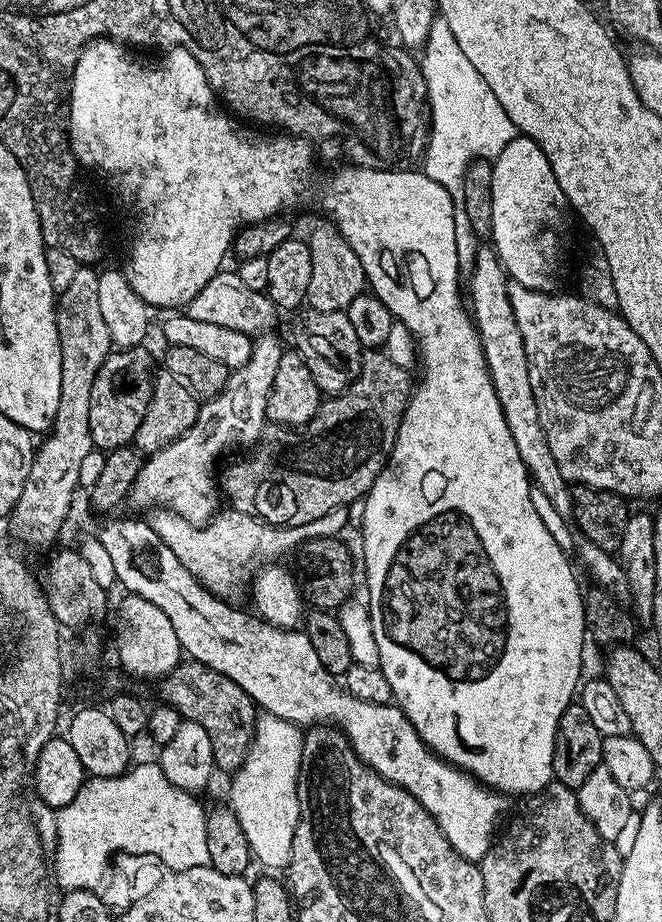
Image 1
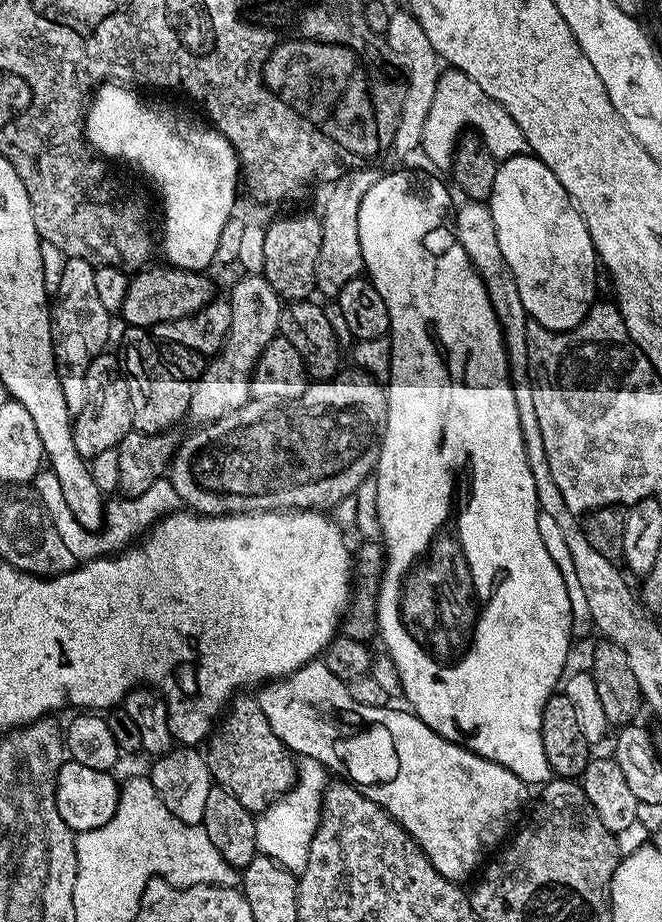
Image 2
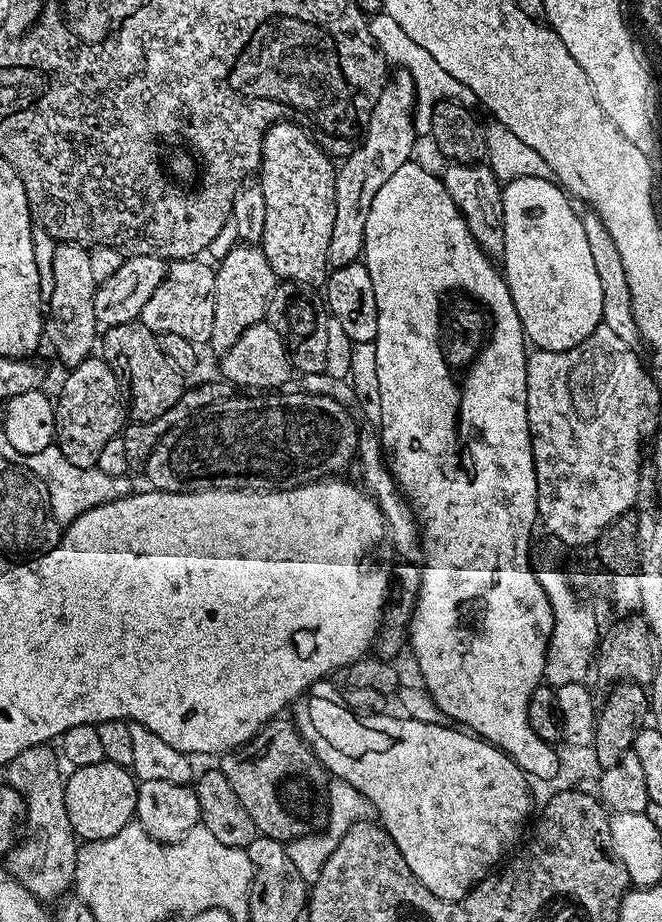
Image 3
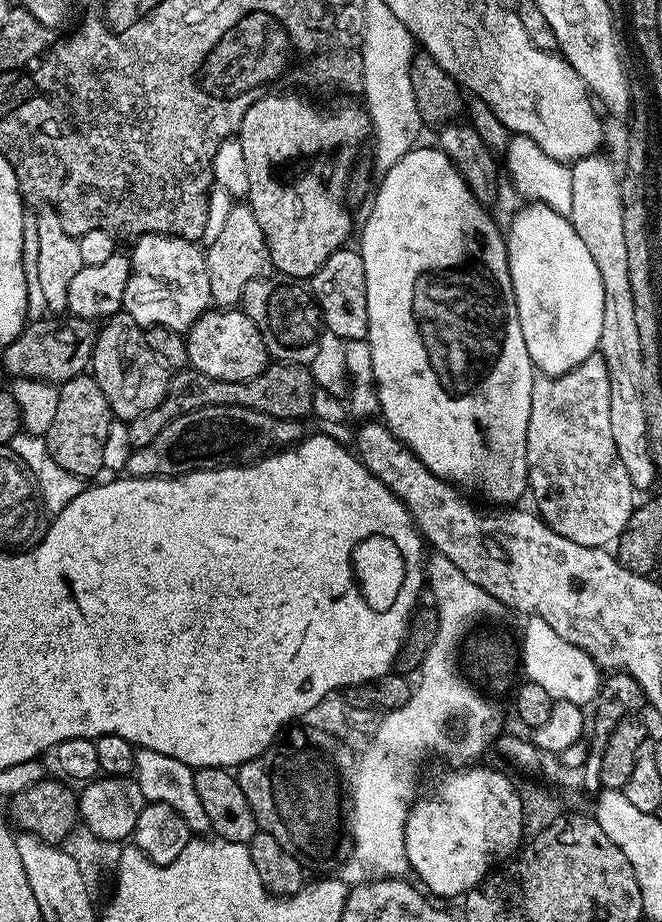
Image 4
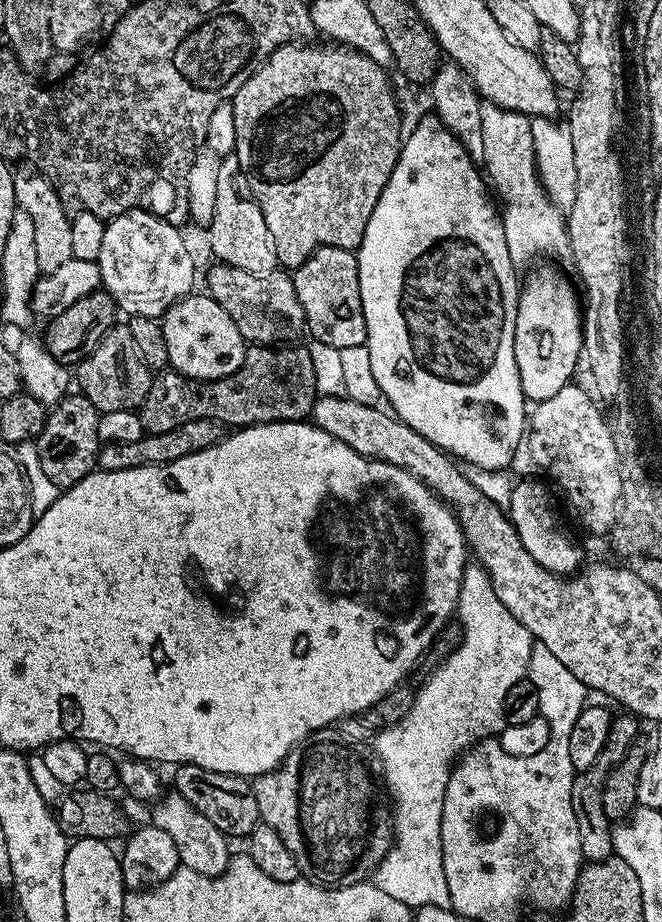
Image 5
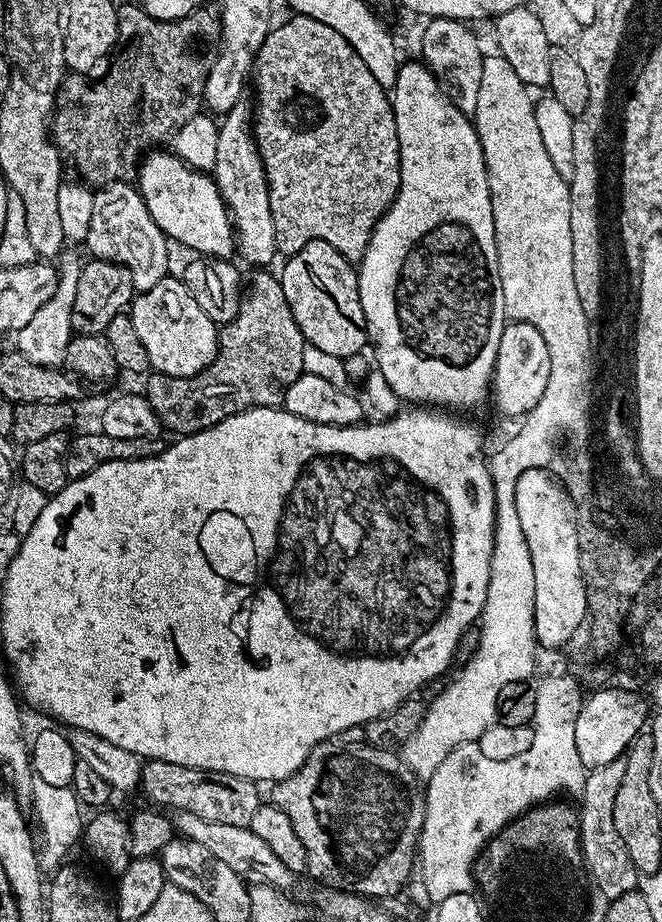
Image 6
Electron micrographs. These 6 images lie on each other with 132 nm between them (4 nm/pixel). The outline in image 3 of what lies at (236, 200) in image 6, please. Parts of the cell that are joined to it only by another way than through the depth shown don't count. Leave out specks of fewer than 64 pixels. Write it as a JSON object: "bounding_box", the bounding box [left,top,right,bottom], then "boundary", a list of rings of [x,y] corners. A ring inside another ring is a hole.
{"bounding_box":[210,246,278,354],"boundary":[[[236,246],[220,260],[220,268],[215,269],[214,278],[214,330],[210,348],[216,354],[227,352],[229,346],[238,342],[238,338],[250,326],[261,323],[268,311],[268,299],[272,297],[278,278],[266,262],[264,253],[256,246]]]}

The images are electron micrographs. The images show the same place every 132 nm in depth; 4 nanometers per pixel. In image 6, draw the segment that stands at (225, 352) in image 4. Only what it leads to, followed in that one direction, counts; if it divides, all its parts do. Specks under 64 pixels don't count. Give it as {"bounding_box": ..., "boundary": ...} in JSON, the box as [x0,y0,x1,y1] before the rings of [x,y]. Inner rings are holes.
{"bounding_box":[130,274,221,378],"boundary":[[[169,274],[158,286],[139,293],[130,305],[130,315],[138,338],[142,338],[142,346],[146,346],[149,369],[174,378],[186,378],[197,376],[216,361],[221,338],[210,314],[194,302],[183,279],[176,277],[175,280],[174,276]]]}

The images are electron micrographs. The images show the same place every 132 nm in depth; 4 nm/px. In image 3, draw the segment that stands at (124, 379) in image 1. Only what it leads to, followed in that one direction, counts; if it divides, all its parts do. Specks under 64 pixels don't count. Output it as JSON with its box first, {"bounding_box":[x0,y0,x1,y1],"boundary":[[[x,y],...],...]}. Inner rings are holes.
{"bounding_box":[54,354,126,468],"boundary":[[[93,354],[88,356],[78,366],[74,366],[64,380],[60,388],[60,397],[54,400],[56,410],[56,434],[55,444],[60,447],[62,454],[66,454],[66,462],[74,462],[79,468],[95,468],[98,462],[98,454],[102,454],[102,446],[110,442],[110,438],[121,435],[126,423],[126,396],[122,391],[122,380],[109,361]]]}

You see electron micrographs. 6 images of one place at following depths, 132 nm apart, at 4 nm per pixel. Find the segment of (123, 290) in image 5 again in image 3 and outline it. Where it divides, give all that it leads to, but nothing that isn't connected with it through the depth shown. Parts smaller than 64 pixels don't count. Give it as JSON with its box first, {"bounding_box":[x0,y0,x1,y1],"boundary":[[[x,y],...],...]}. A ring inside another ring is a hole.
{"bounding_box":[139,258,216,346],"boundary":[[[200,258],[173,260],[167,265],[164,281],[158,286],[158,290],[154,290],[154,294],[150,294],[150,302],[142,306],[142,314],[139,318],[141,324],[157,334],[178,334],[197,346],[207,345],[211,341],[214,330],[214,278],[216,273],[213,265],[203,264],[202,261],[203,259]]]}

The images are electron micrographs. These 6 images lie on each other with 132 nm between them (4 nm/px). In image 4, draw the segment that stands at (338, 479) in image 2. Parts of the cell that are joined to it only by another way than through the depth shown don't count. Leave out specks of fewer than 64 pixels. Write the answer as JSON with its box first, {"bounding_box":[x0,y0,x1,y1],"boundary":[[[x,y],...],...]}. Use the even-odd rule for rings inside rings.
{"bounding_box":[126,404,306,477],"boundary":[[[207,404],[185,416],[174,418],[154,442],[133,448],[126,469],[129,477],[182,476],[185,472],[199,472],[206,468],[222,468],[233,461],[250,464],[261,459],[262,454],[291,448],[306,435],[305,425],[299,420],[283,420],[258,410],[229,404]]]}

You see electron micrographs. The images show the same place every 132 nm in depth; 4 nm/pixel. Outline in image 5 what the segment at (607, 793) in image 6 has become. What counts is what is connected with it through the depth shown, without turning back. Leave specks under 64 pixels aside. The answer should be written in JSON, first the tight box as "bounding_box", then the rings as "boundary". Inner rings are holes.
{"bounding_box":[570,714,641,862],"boundary":[[[632,714],[613,715],[610,734],[606,734],[606,743],[602,745],[602,751],[598,758],[594,758],[591,766],[586,766],[586,770],[577,772],[574,778],[574,786],[570,790],[570,802],[574,802],[574,818],[578,818],[578,835],[582,838],[582,854],[585,861],[595,862],[609,859],[613,855],[612,851],[612,829],[613,821],[609,820],[606,810],[602,810],[602,790],[606,778],[626,758],[632,744],[637,743],[640,732],[641,721]]]}

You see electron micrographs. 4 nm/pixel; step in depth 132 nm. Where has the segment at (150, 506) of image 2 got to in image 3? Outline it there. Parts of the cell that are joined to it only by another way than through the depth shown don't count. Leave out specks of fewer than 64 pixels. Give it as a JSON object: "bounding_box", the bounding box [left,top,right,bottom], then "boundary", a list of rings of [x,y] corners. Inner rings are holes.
{"bounding_box":[22,442,134,526],"boundary":[[[55,442],[46,446],[46,450],[38,450],[38,454],[23,457],[22,464],[48,491],[48,507],[61,526],[71,524],[86,514],[86,510],[94,510],[94,506],[102,506],[106,502],[114,502],[119,496],[129,495],[134,488],[128,476],[102,474],[102,470],[97,468],[79,468],[74,466],[74,462],[66,462],[66,454],[62,454]]]}

